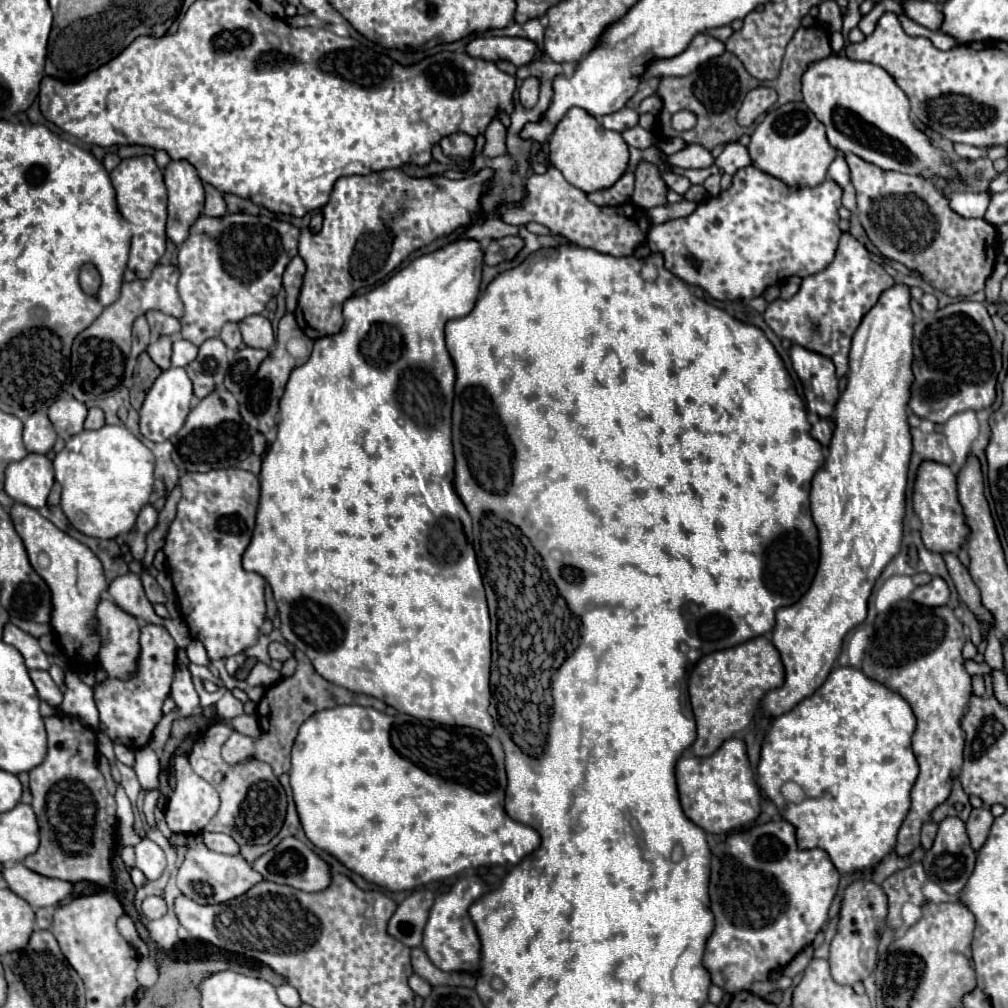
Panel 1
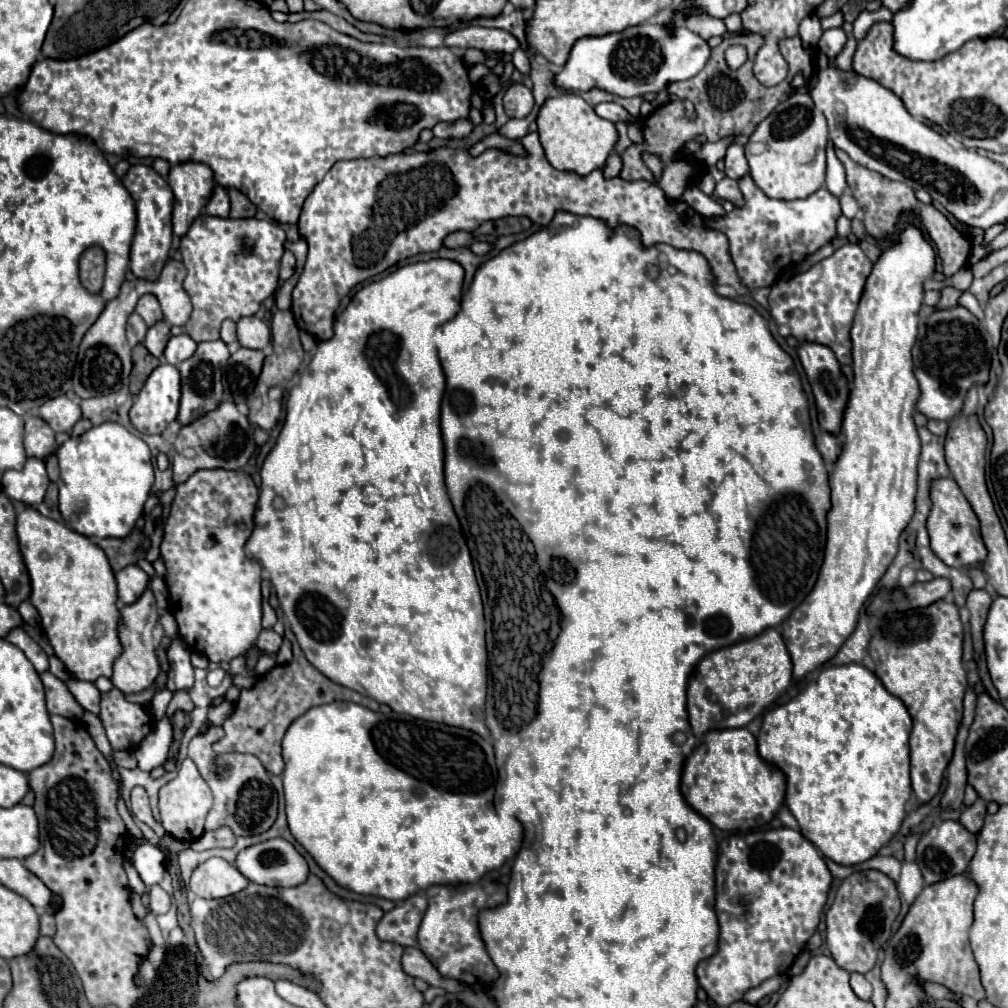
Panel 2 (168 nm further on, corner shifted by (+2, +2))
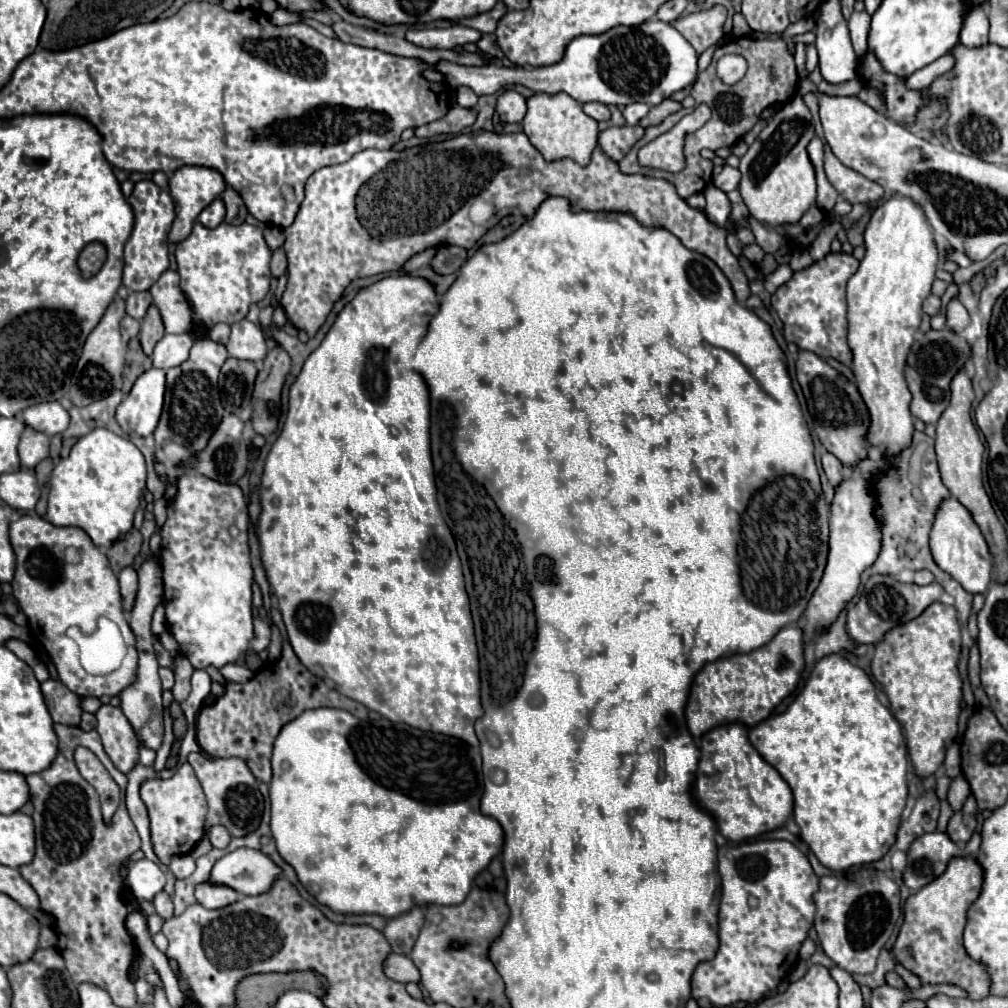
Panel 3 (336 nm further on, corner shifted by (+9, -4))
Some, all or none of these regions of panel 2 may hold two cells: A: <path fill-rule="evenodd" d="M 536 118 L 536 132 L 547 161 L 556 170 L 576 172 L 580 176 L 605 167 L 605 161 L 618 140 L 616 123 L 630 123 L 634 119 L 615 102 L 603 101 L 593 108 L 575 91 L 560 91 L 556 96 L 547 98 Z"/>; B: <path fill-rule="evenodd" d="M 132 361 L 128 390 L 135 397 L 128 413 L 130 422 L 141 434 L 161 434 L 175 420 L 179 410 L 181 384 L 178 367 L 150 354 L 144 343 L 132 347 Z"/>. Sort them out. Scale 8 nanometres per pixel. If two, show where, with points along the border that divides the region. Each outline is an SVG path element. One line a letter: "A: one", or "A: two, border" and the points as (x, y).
A: two, border (594, 108), (596, 113), (615, 124)
B: two, border (163, 362), (146, 378), (136, 395)

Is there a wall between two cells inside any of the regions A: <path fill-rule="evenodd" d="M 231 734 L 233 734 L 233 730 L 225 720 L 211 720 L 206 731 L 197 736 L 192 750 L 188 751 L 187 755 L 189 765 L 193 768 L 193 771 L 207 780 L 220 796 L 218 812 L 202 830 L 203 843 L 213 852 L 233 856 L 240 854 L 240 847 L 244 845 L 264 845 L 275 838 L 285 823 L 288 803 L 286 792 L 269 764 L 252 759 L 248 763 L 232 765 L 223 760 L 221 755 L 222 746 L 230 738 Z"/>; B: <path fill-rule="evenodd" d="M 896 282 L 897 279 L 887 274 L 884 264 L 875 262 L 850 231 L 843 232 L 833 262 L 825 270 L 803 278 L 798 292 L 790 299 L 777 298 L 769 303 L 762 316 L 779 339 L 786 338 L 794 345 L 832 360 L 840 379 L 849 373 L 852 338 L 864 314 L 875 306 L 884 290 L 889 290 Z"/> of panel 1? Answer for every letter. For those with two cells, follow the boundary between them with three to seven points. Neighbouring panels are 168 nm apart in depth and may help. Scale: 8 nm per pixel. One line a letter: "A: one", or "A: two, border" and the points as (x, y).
A: two, border (202, 833), (227, 833), (240, 846)
B: one

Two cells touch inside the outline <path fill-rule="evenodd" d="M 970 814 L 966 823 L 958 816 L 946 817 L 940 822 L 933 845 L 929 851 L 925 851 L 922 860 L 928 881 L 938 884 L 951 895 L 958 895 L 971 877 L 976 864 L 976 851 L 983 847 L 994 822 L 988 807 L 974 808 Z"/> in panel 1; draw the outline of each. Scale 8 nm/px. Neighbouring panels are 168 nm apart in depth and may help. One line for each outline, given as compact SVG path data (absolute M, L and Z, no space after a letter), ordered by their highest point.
M974 808L966 822L966 832L969 837L971 848L978 851L983 847L983 843L988 838L994 817L989 808Z
M958 816L946 817L938 825L933 845L924 854L922 865L928 881L938 884L951 895L958 895L971 877L976 864L976 851L971 848L966 823Z

